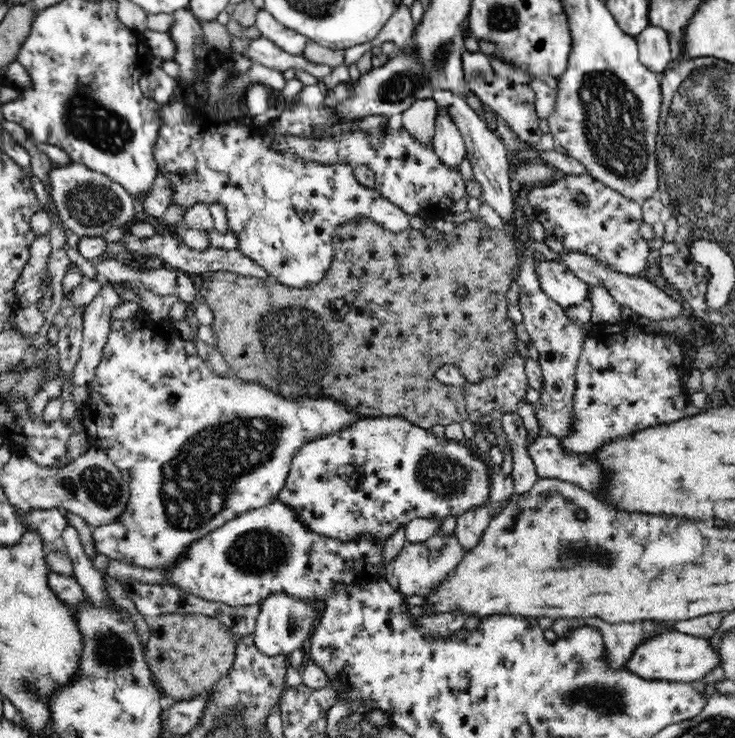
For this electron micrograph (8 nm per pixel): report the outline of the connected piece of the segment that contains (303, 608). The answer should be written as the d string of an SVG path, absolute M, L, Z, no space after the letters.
M274 590L258 604L258 614L252 632L256 646L270 656L295 653L303 649L306 642L307 646L310 646L324 611L325 599L317 596L296 598L284 590Z

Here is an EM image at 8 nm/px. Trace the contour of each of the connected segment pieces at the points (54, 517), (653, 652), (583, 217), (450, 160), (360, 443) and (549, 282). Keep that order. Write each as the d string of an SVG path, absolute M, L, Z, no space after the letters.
M56 507L46 511L36 511L24 522L27 530L31 526L42 535L44 543L61 542L61 536L70 524L64 511Z
M674 631L662 632L652 638L646 636L644 640L640 640L638 646L634 646L630 656L624 660L621 668L626 673L647 681L690 683L694 680L701 680L717 666L718 660L719 658L710 648L708 640Z
M569 175L560 181L542 183L542 186L529 189L526 202L532 208L532 214L540 221L545 235L560 240L565 248L585 250L594 256L599 256L602 262L607 262L626 274L639 275L646 268L647 256L652 250L639 232L640 222L643 220L640 201L624 196L590 175Z
M440 112L437 116L436 132L431 147L438 161L450 171L458 171L462 160L466 158L464 139L446 113Z
M386 414L382 416L357 416L354 420L348 420L344 427L339 430L332 431L331 434L317 437L311 442L306 442L300 446L296 455L291 461L290 471L284 486L277 495L277 502L286 508L292 510L294 517L310 530L311 533L322 537L334 539L342 543L361 543L362 541L370 541L372 545L384 545L388 538L392 538L395 532L400 528L405 528L412 519L425 518L440 519L460 518L470 510L478 510L478 508L487 508L491 511L490 498L492 498L492 474L498 474L499 468L496 468L489 460L488 456L464 441L453 440L448 434L445 438L436 438L436 434L431 429L424 429L415 426L414 423L404 418L400 414Z
M542 258L534 263L534 273L542 292L564 310L589 300L589 284L561 262Z

